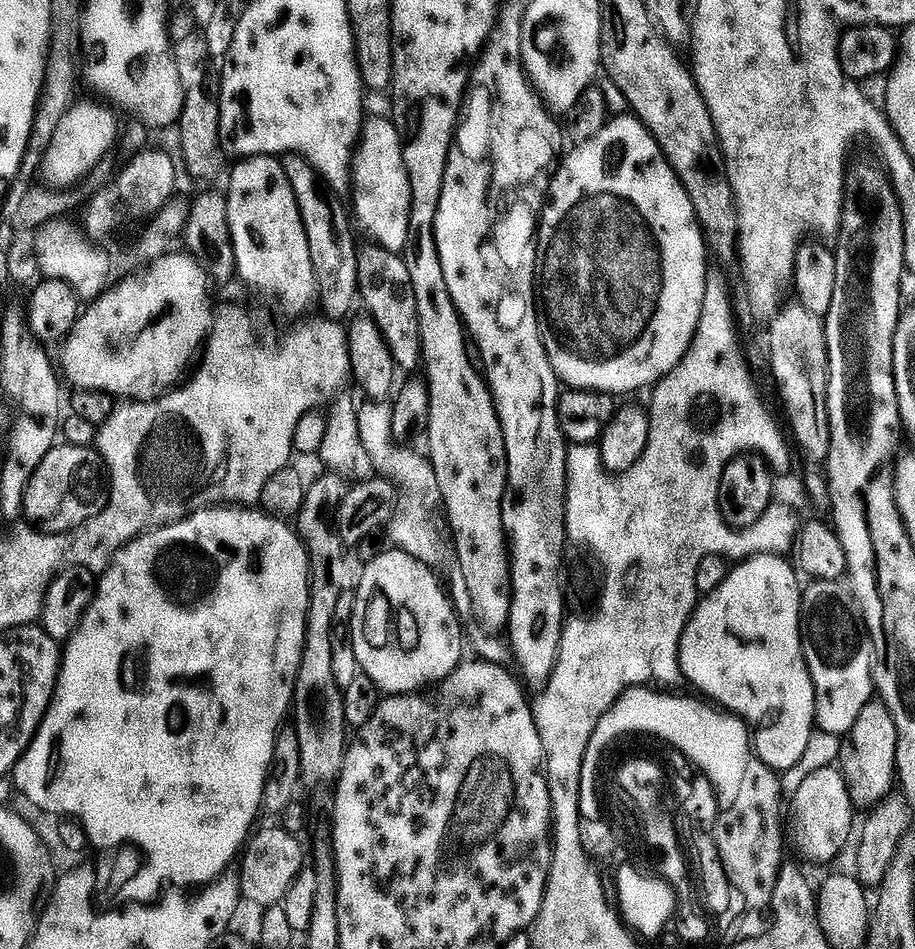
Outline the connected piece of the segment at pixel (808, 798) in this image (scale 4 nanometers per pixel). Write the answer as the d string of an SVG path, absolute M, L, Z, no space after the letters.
M839 767L816 768L800 785L796 788L796 793L792 796L792 828L796 831L796 844L800 847L800 852L804 856L809 856L812 860L824 864L827 860L832 860L848 844L848 839L853 839L852 823L858 815L857 809L852 804L852 794L848 789L848 783L844 780L843 771Z

